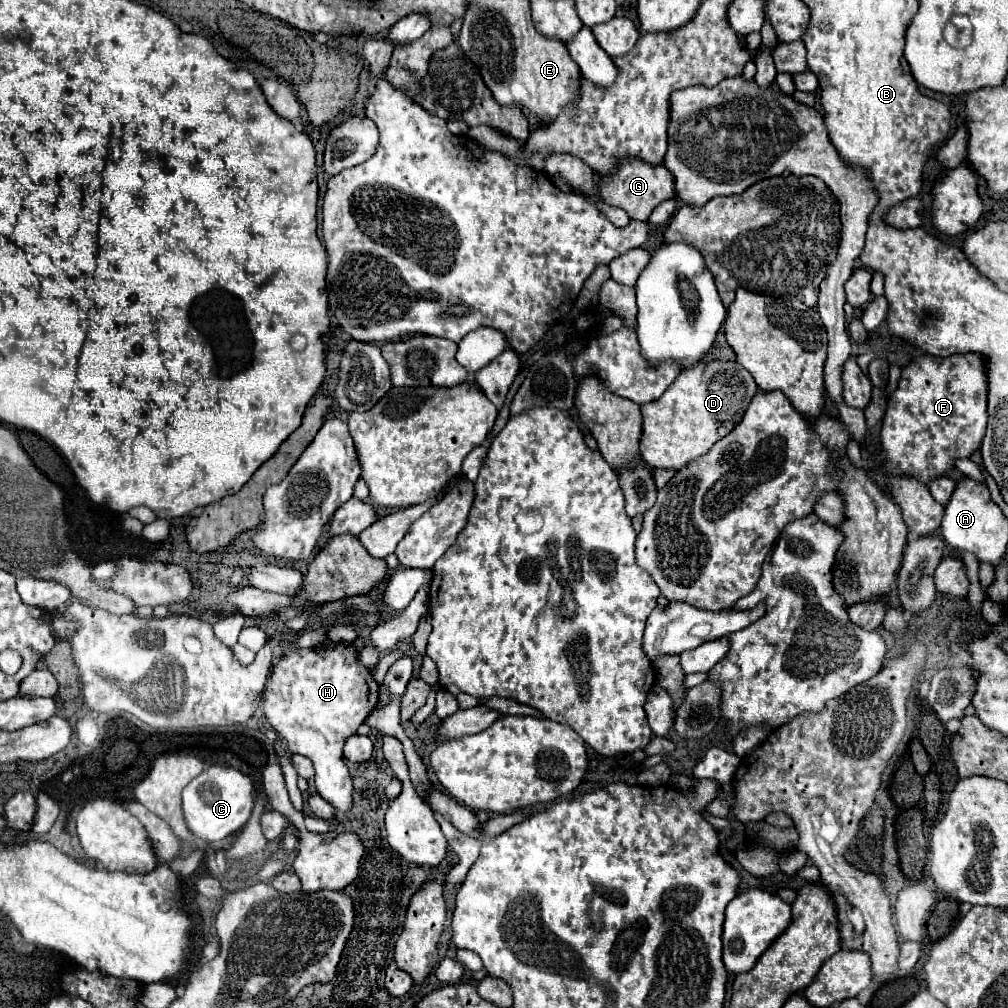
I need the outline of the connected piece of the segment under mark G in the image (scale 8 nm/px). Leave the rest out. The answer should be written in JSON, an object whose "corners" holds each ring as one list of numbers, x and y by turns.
{"corners":[[640,160,622,162,612,178,600,176,598,186,600,186,600,196,604,198,606,204,626,210,626,214,634,220,648,220,650,212,658,204,662,204,668,198,674,198,674,194,676,194,674,192,674,178,664,166,652,166,652,164,640,162]]}

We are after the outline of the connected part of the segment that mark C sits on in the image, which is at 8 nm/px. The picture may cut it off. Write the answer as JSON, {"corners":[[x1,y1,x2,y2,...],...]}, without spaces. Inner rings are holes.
{"corners":[[210,766,182,790,182,810,190,834,204,842,220,842,242,830,254,806,254,786,248,776,236,768]]}

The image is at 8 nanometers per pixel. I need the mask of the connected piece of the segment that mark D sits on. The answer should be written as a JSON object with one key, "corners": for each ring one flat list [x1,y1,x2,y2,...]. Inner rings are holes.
{"corners":[[698,362,684,368,682,374,668,386,660,400,640,406,642,434,640,452,652,468,682,470,692,460,704,456,718,440,734,430,742,420,758,386,748,370,736,362]]}

